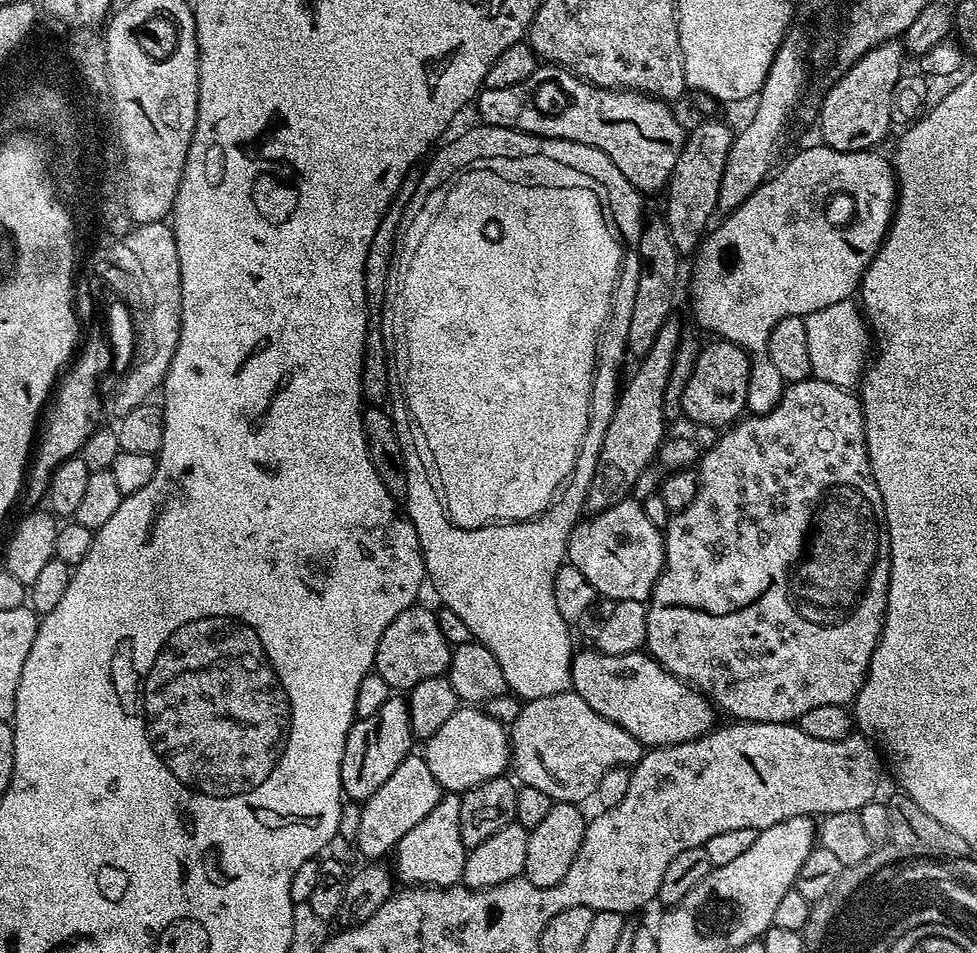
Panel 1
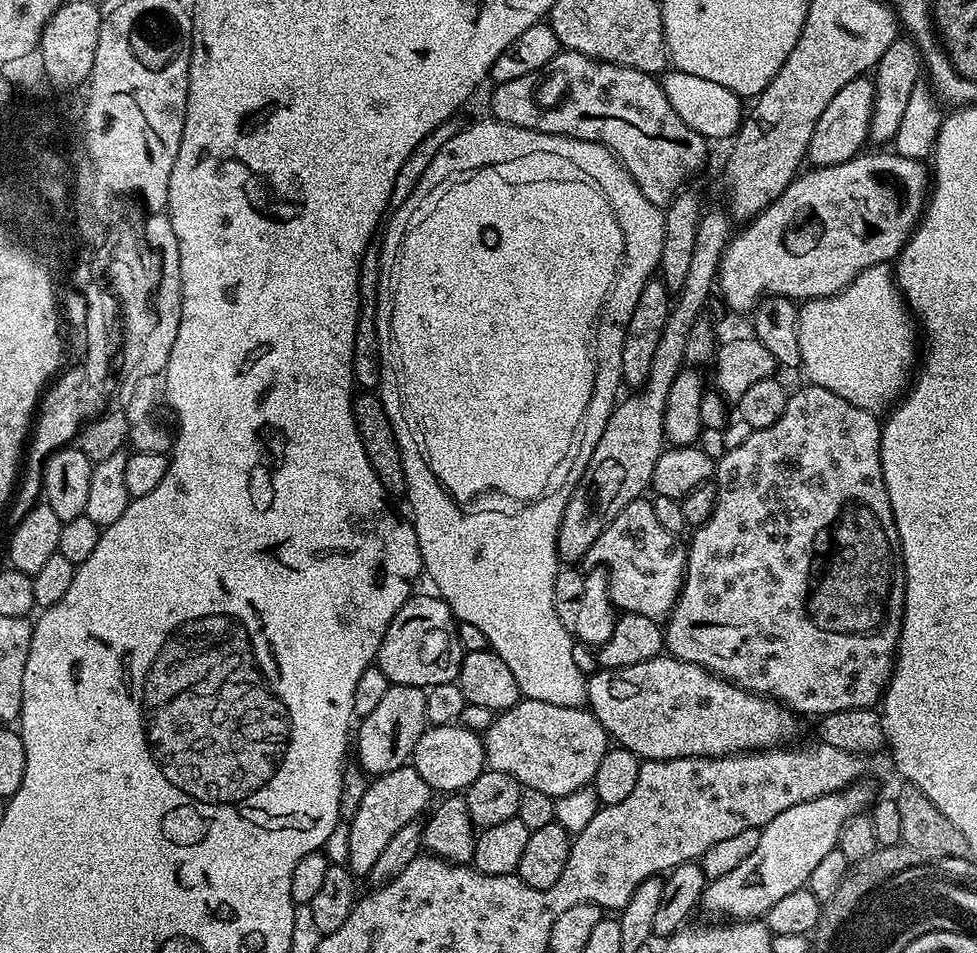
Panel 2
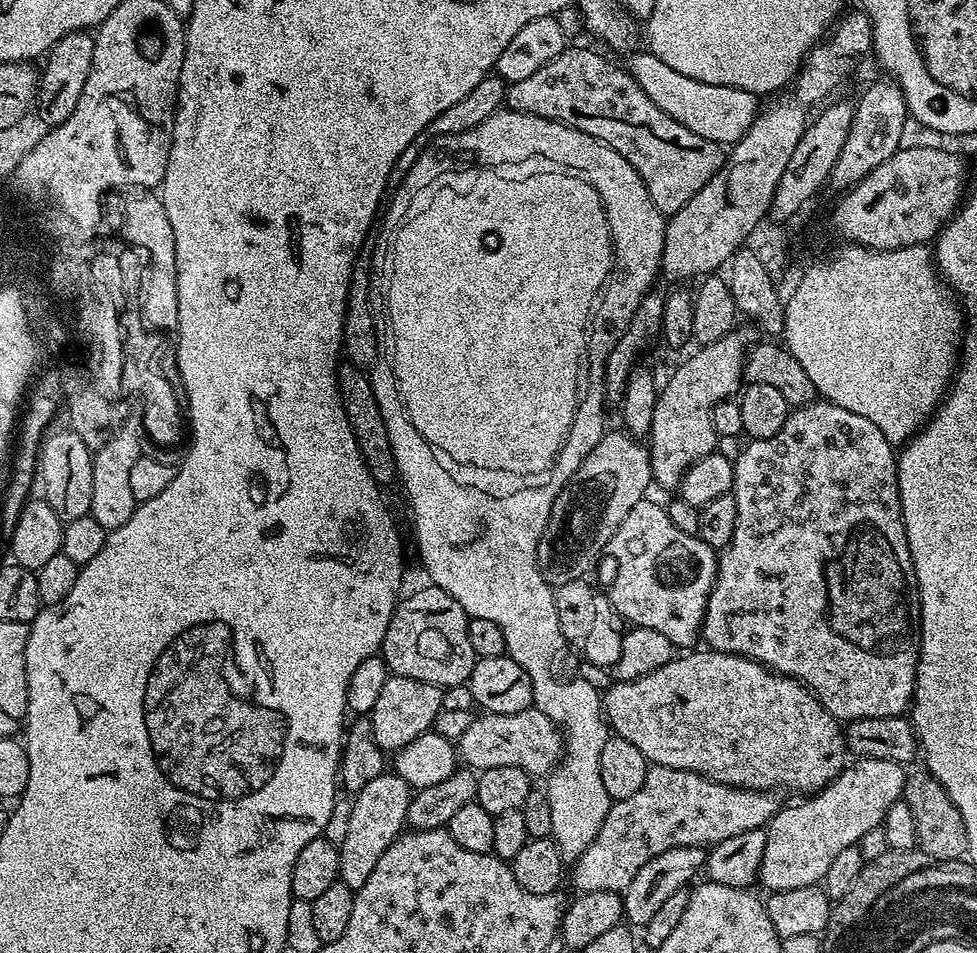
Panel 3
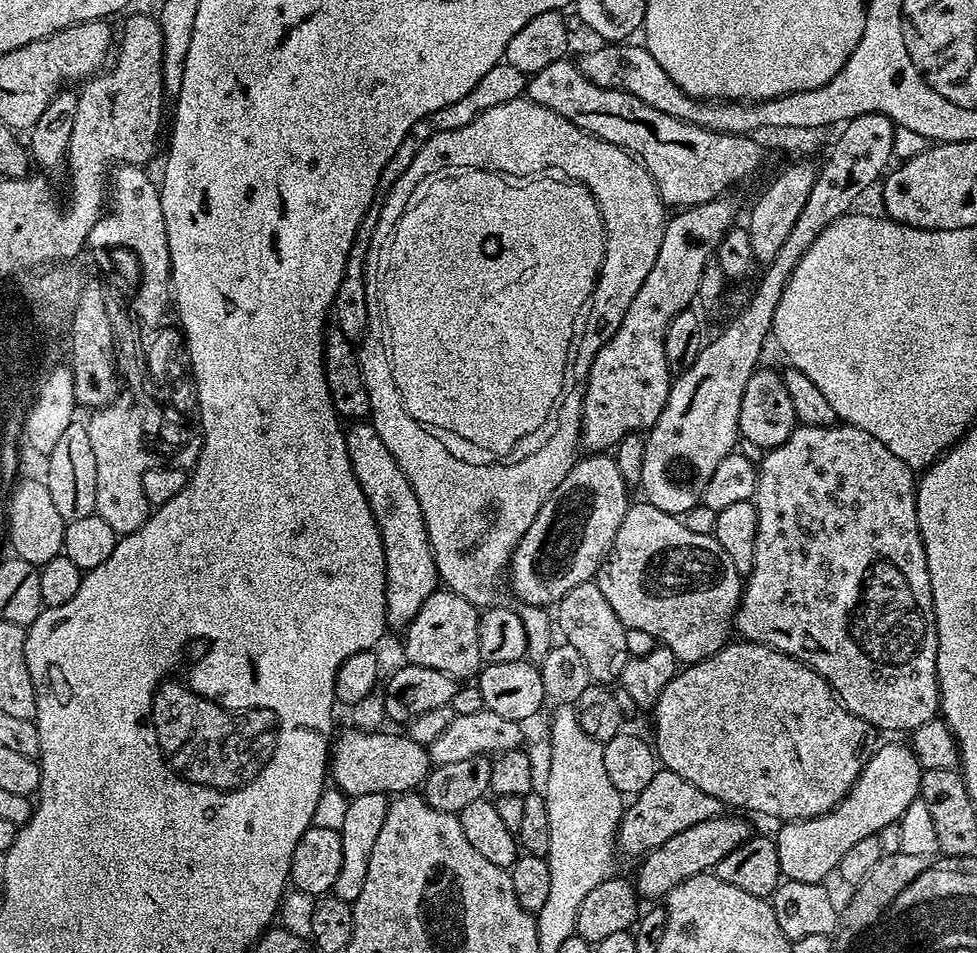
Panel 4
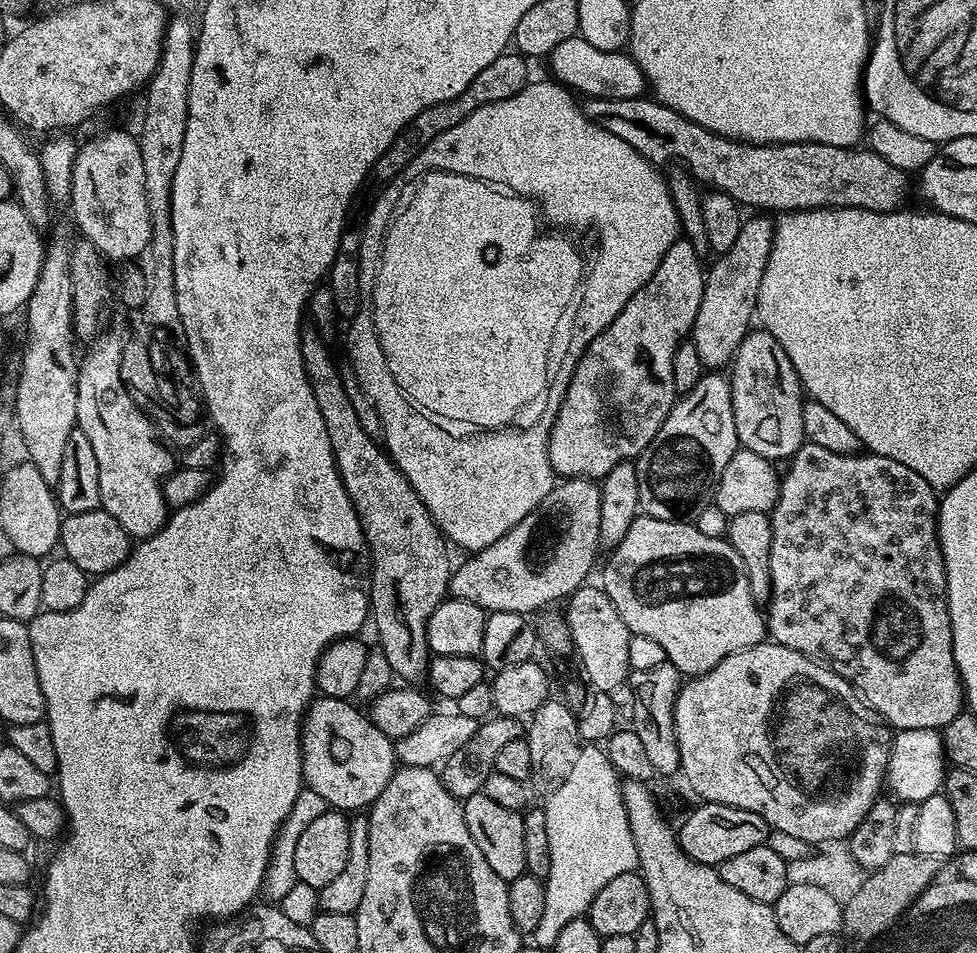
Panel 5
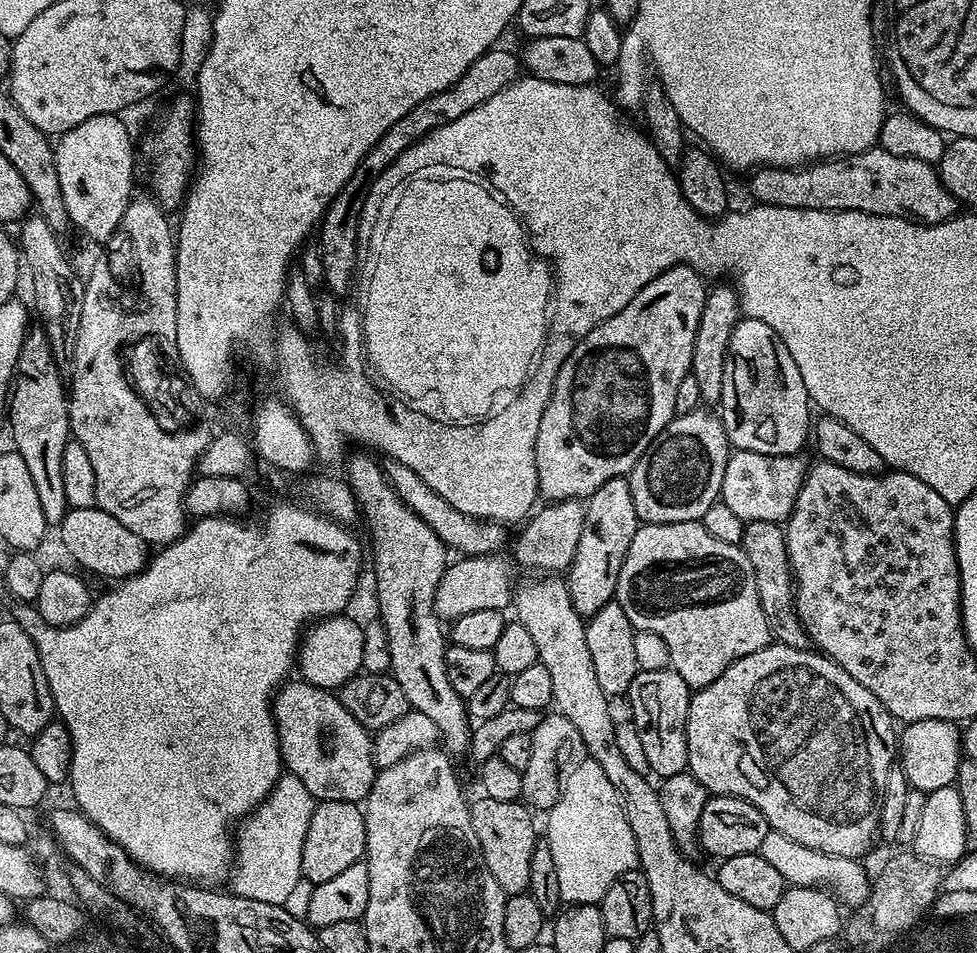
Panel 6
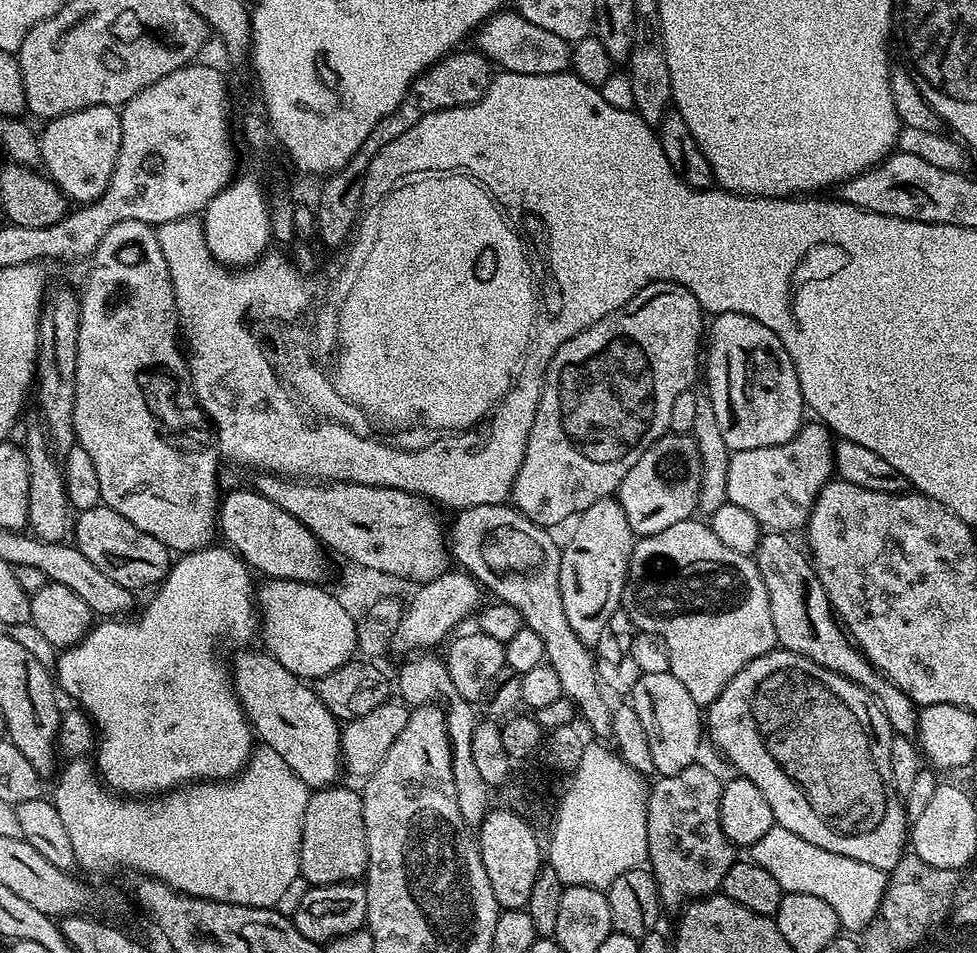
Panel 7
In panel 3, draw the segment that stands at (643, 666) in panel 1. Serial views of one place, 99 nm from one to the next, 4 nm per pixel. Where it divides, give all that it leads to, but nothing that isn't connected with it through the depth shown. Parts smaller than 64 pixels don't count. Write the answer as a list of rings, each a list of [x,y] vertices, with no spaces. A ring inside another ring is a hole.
[[[688,650],[677,655],[666,666],[658,666],[650,674],[646,674],[637,680],[625,680],[613,683],[609,692],[602,696],[604,719],[608,721],[608,727],[615,735],[626,738],[636,749],[642,750],[649,765],[670,766],[674,770],[690,770],[694,774],[704,776],[707,780],[713,780],[726,786],[735,788],[752,788],[756,792],[765,790],[777,790],[776,788],[789,788],[792,792],[804,792],[800,794],[815,794],[825,788],[831,780],[835,780],[838,773],[846,766],[846,732],[841,721],[820,705],[820,699],[799,680],[793,680],[791,676],[784,676],[781,672],[773,672],[772,669],[759,664],[757,660],[751,660],[745,656],[735,656],[729,652],[713,652],[703,650]]]

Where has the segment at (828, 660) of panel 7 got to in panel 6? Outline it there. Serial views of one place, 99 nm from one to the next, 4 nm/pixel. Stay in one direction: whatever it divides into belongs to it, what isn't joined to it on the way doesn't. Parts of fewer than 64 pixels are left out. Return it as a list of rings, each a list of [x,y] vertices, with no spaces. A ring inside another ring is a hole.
[[[747,521],[739,545],[743,548],[746,558],[750,558],[750,566],[754,570],[754,582],[758,586],[760,605],[766,614],[773,637],[779,643],[790,645],[792,648],[805,647],[808,642],[807,633],[796,613],[792,567],[786,550],[783,527],[774,522]]]

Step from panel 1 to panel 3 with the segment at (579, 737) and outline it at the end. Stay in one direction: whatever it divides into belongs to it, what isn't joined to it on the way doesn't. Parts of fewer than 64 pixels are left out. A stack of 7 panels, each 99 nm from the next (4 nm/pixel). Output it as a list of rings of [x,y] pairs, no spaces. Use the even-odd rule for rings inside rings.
[[[530,707],[518,714],[480,714],[458,742],[458,756],[467,767],[483,770],[494,766],[518,766],[533,778],[547,777],[565,751],[561,729],[542,710]]]

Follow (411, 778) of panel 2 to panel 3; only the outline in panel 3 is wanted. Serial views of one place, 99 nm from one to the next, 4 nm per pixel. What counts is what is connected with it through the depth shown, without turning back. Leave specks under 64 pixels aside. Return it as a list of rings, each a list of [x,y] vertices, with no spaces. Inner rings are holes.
[[[383,774],[367,782],[352,800],[350,823],[346,838],[338,845],[340,850],[340,881],[354,890],[365,884],[374,870],[378,858],[405,831],[408,818],[408,803],[412,801],[413,789],[395,774]]]

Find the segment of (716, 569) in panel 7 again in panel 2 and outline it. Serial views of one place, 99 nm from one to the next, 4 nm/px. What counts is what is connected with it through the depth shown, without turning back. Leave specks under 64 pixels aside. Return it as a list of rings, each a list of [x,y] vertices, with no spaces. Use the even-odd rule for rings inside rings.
[[[641,498],[630,502],[630,506],[626,506],[622,514],[598,534],[598,542],[590,546],[586,560],[592,566],[606,569],[608,597],[621,613],[646,614],[646,618],[660,622],[676,605],[680,588],[684,585],[688,554],[680,542],[677,536],[658,523],[652,500]]]

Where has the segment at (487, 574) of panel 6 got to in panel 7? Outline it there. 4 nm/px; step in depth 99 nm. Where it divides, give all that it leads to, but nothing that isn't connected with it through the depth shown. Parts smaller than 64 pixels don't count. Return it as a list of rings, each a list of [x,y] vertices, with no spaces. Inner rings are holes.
[[[464,570],[446,571],[438,578],[423,581],[417,588],[420,589],[413,594],[412,601],[407,601],[401,620],[397,624],[396,633],[393,635],[391,647],[395,651],[412,654],[417,650],[434,649],[432,647],[439,640],[447,641],[453,635],[452,630],[458,627],[468,615],[471,617],[482,604],[480,584],[475,577]]]

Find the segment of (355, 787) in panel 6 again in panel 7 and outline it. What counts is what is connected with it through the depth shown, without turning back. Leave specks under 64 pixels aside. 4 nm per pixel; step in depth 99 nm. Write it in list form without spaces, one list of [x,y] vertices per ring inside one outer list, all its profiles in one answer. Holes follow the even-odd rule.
[[[252,650],[235,653],[236,661],[231,661],[230,675],[232,687],[236,689],[259,743],[282,757],[286,766],[302,778],[309,790],[333,787],[342,773],[341,721],[326,710],[325,703],[318,698],[315,687],[309,681],[290,674],[290,670],[269,656],[267,651],[248,651]]]

